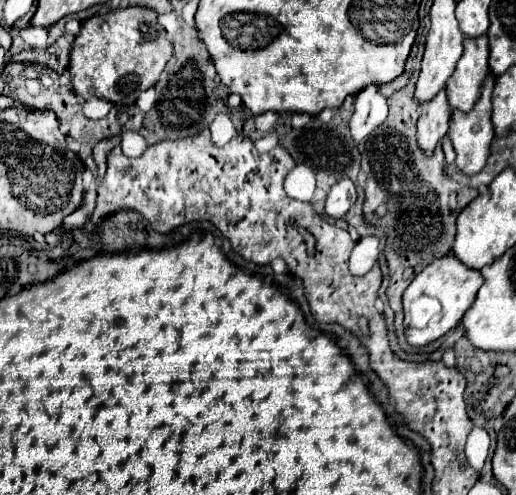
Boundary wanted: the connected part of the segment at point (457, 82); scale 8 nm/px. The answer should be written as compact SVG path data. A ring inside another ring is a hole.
M486 35L478 39L464 39L464 53L460 57L460 63L446 83L450 109L460 109L466 113L472 111L472 107L480 99L484 79L490 73L488 55L490 47Z

